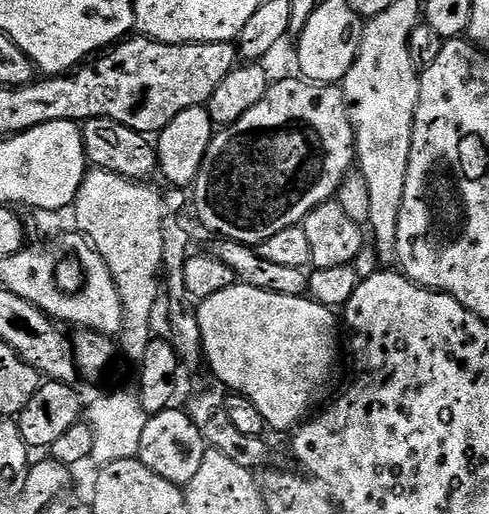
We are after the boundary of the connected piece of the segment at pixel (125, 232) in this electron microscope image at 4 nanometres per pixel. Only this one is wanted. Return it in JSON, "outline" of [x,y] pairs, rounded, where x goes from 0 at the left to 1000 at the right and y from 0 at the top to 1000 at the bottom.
{"outline":[[[186,327],[170,350],[147,397],[151,430],[157,451],[166,453],[190,477],[192,486],[221,512],[221,527],[229,527],[229,543],[237,551],[237,566],[249,584],[249,644],[245,650],[245,687],[260,695],[266,706],[282,706],[282,687],[301,681],[311,648],[307,630],[315,625],[315,599],[323,593],[323,562],[327,570],[327,533],[331,525],[331,498],[335,457],[333,377],[321,375],[307,356],[270,352],[223,337],[219,331]]]}

